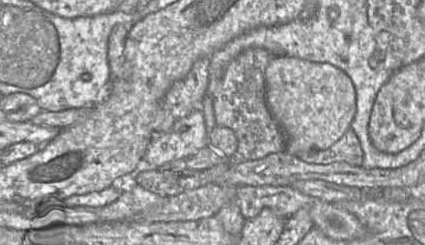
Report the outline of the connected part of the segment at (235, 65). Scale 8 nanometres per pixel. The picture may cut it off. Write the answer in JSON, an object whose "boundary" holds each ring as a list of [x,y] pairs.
{"boundary":[[[264,48],[247,49],[228,64],[223,75],[218,80],[209,81],[207,96],[211,96],[213,100],[215,125],[231,129],[237,137],[236,161],[260,160],[271,154],[286,151],[285,136],[266,103],[265,71],[275,57]]]}

